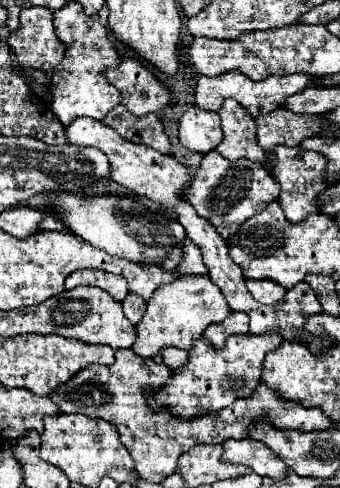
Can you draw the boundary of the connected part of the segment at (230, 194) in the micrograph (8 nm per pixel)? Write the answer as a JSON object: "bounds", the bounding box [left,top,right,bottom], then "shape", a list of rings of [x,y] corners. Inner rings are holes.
{"bounds":[186,152,280,240],"shape":[[[208,152],[202,158],[200,168],[186,190],[186,200],[196,208],[200,216],[212,222],[212,226],[224,240],[228,240],[246,218],[264,210],[264,206],[278,196],[280,186],[272,174],[272,168],[268,168],[268,162],[250,162],[246,158],[228,162],[218,152]]]}

